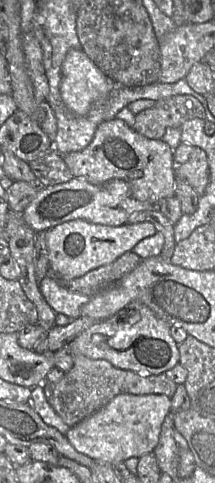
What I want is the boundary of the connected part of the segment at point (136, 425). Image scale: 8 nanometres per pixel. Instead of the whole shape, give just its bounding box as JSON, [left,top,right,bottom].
[65,394,170,465]

